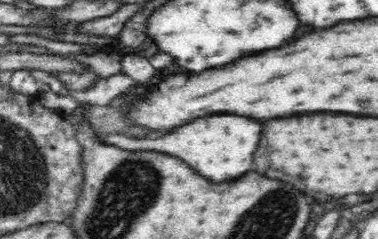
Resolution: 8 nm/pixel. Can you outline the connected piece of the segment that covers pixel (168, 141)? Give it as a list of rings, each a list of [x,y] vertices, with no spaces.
[[[219,114],[219,116],[207,116],[199,118],[197,122],[191,122],[189,126],[181,126],[173,130],[173,134],[167,134],[165,138],[131,138],[123,134],[102,134],[99,140],[105,144],[113,144],[116,147],[130,150],[155,150],[167,152],[183,162],[187,162],[195,172],[203,174],[211,182],[223,182],[225,178],[243,176],[247,170],[251,170],[253,164],[253,150],[257,150],[261,134],[261,124],[253,122],[251,118],[231,116],[231,114]]]

